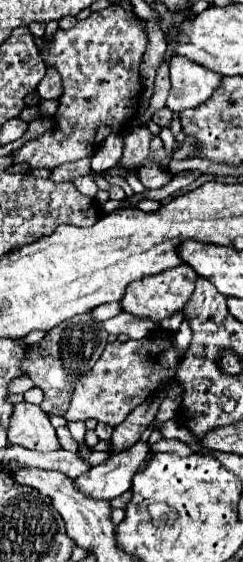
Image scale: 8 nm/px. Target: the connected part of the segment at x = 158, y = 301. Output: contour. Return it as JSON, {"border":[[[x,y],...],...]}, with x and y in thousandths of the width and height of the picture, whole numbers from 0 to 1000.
{"border":[[[737,472],[720,479],[695,479],[695,482],[671,482],[646,489],[605,489],[588,496],[523,507],[514,528],[498,532],[506,553],[523,553],[556,564],[613,564],[638,575],[654,575],[663,568],[679,568],[761,546],[761,539],[778,536],[794,514],[802,514],[802,500],[811,500],[811,486],[778,472]]]}

